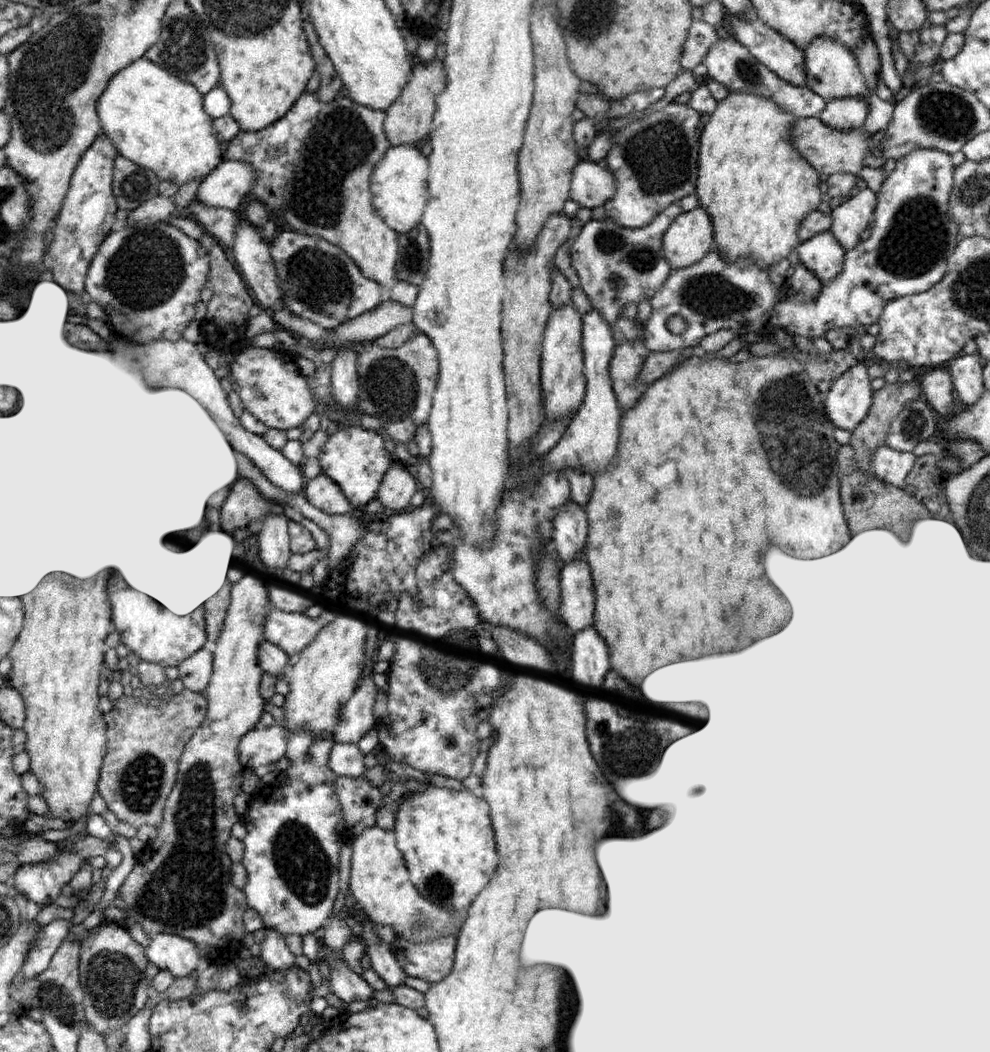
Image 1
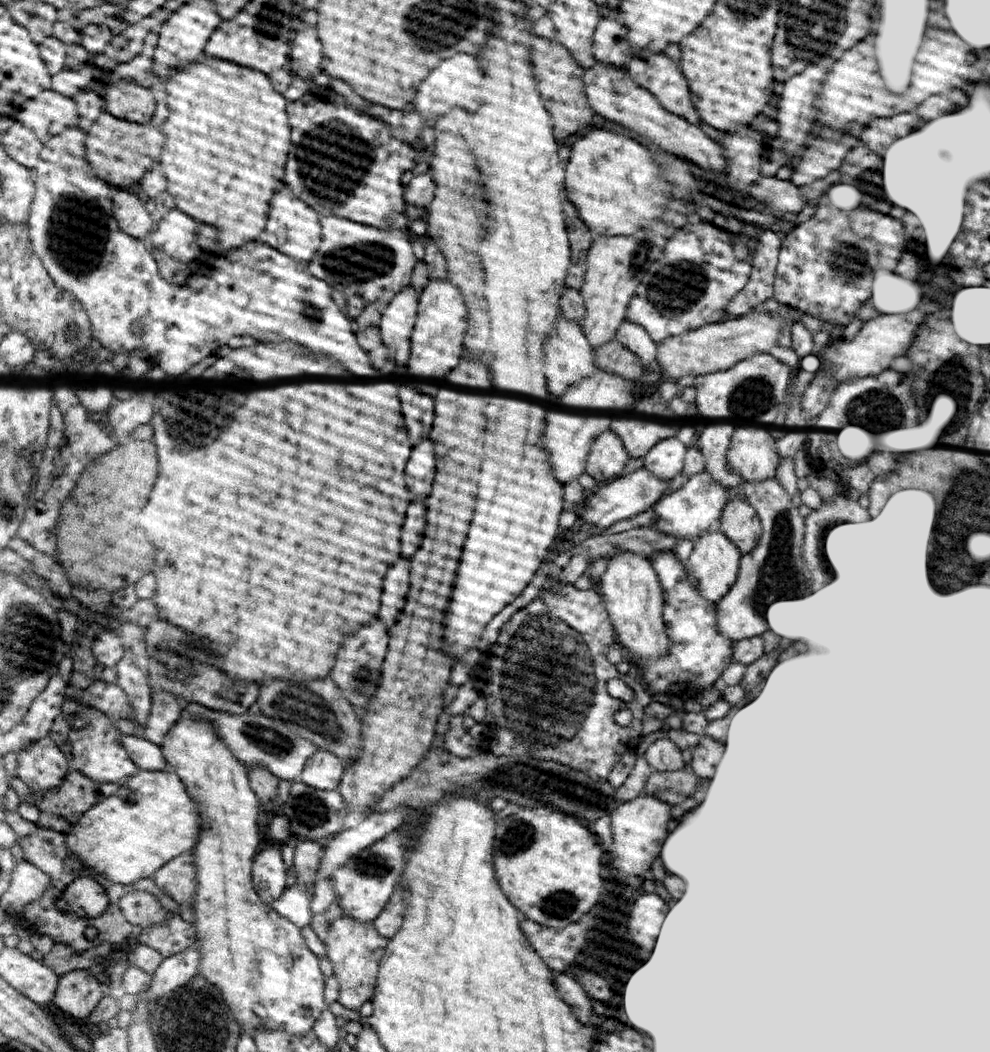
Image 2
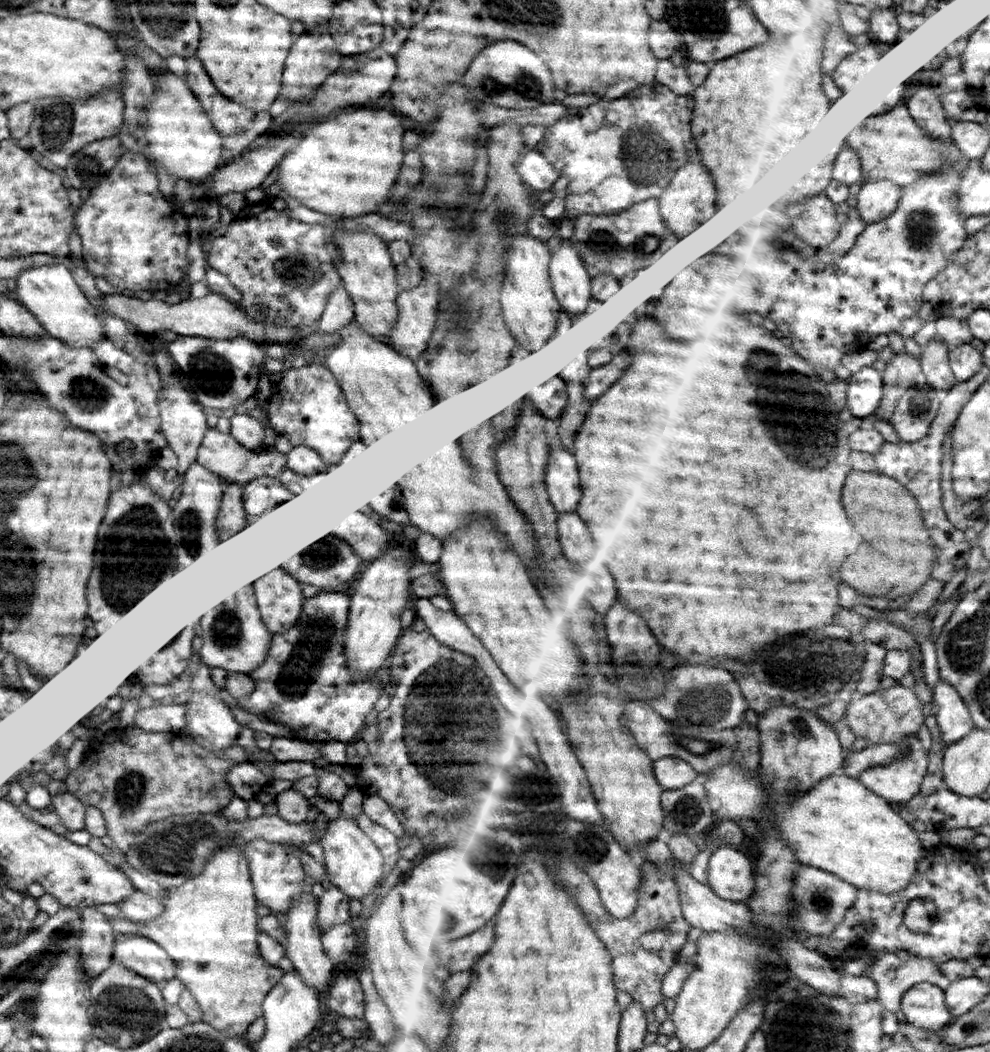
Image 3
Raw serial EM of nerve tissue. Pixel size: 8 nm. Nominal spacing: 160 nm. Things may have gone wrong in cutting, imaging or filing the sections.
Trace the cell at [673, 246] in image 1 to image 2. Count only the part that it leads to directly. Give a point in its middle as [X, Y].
[290, 228]

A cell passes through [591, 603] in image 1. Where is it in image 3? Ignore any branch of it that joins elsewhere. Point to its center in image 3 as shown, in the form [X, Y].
[575, 536]

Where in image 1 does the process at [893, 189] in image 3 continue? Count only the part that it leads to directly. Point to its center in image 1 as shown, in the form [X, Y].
[847, 223]

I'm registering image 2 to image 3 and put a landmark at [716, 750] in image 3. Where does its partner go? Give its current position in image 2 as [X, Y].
[282, 745]

